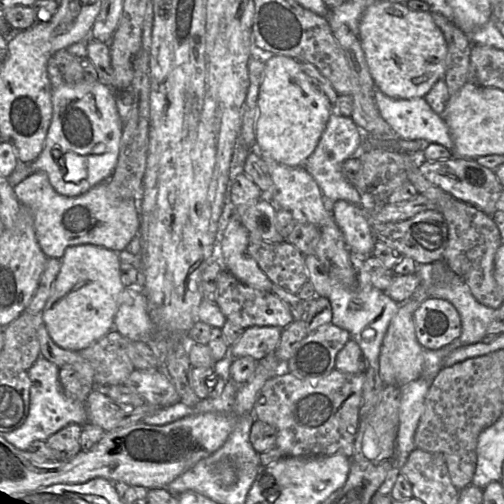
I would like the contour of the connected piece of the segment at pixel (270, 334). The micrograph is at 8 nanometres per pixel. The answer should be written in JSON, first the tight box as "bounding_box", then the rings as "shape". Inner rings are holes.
{"bounding_box":[228,326,282,361],"shape":[[[275,326],[250,327],[229,347],[228,356],[233,359],[250,356],[259,361],[274,352],[282,330]]]}

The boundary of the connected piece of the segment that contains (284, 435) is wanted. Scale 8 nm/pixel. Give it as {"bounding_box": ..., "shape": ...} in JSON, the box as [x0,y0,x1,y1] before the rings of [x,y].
{"bounding_box":[253,368,364,458],"shape":[[[335,368],[324,376],[312,378],[280,372],[260,390],[253,409],[254,418],[276,428],[275,447],[285,457],[343,455],[352,458],[364,381],[364,372],[349,374]]]}

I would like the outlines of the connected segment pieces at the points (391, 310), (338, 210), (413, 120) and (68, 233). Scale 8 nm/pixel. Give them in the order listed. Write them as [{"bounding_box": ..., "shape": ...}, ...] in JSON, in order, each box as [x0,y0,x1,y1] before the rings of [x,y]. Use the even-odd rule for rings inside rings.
[{"bounding_box":[327,271,400,370],"shape":[[[358,271],[355,288],[337,283],[327,298],[331,304],[333,313],[331,324],[347,330],[351,339],[360,346],[368,365],[374,370],[379,370],[379,356],[382,342],[400,304],[390,298],[384,291],[375,288],[369,279],[366,279],[366,274],[363,271]],[[368,328],[376,331],[376,336],[371,341],[365,340],[362,336],[363,332]]]},{"bounding_box":[331,200,376,257],"shape":[[[339,200],[333,204],[331,215],[353,254],[360,257],[372,255],[376,240],[362,208]]]},{"bounding_box":[374,89,453,150],"shape":[[[376,89],[374,99],[381,117],[400,139],[409,141],[425,140],[430,144],[440,144],[450,150],[453,149],[450,130],[446,122],[432,110],[424,98],[394,99]]]},{"bounding_box":[13,171,140,259],"shape":[[[39,171],[29,175],[13,189],[20,204],[32,212],[38,244],[48,258],[61,259],[66,248],[84,244],[120,252],[139,233],[140,217],[134,200],[116,196],[109,189],[108,181],[97,184],[77,197],[67,197],[57,193],[48,175]]]}]

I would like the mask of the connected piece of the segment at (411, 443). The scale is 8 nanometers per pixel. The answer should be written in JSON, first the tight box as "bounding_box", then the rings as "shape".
{"bounding_box":[377,376,431,495],"shape":[[[421,376],[401,388],[395,454],[392,458],[392,467],[379,487],[377,494],[390,495],[395,481],[401,474],[401,467],[406,462],[409,454],[416,448],[415,434],[425,410],[425,399],[430,385],[431,380]]]}

